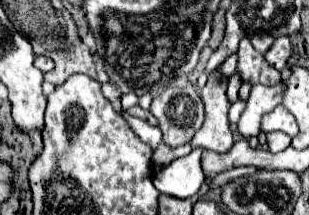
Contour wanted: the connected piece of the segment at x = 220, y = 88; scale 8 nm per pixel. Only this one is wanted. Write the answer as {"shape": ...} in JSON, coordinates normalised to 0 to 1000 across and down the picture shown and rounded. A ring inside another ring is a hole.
{"shape":[[[709,321],[676,340],[676,377],[644,442],[663,479],[663,572],[618,647],[618,674],[663,702],[735,712],[754,684],[754,628],[735,544],[748,479],[735,460],[735,367]]]}

